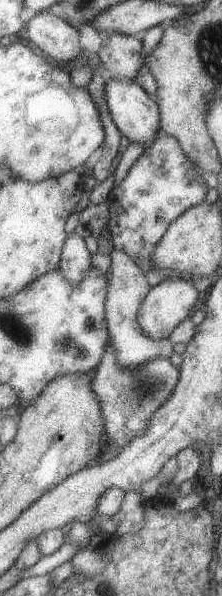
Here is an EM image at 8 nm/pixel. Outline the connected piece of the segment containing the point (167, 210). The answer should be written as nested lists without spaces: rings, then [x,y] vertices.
[[[159,131],[140,156],[130,165],[126,176],[112,188],[106,227],[112,234],[114,249],[122,249],[144,272],[151,269],[151,252],[168,225],[187,208],[204,201],[206,175],[190,163],[176,139]]]

